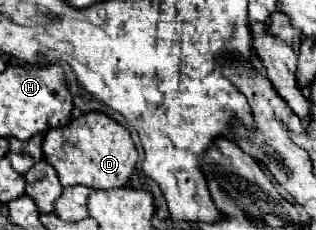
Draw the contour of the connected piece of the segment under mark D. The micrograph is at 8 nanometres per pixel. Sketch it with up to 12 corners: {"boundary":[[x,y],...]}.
{"boundary":[[84,113],[44,135],[62,187],[116,189],[138,153],[126,127]]}

